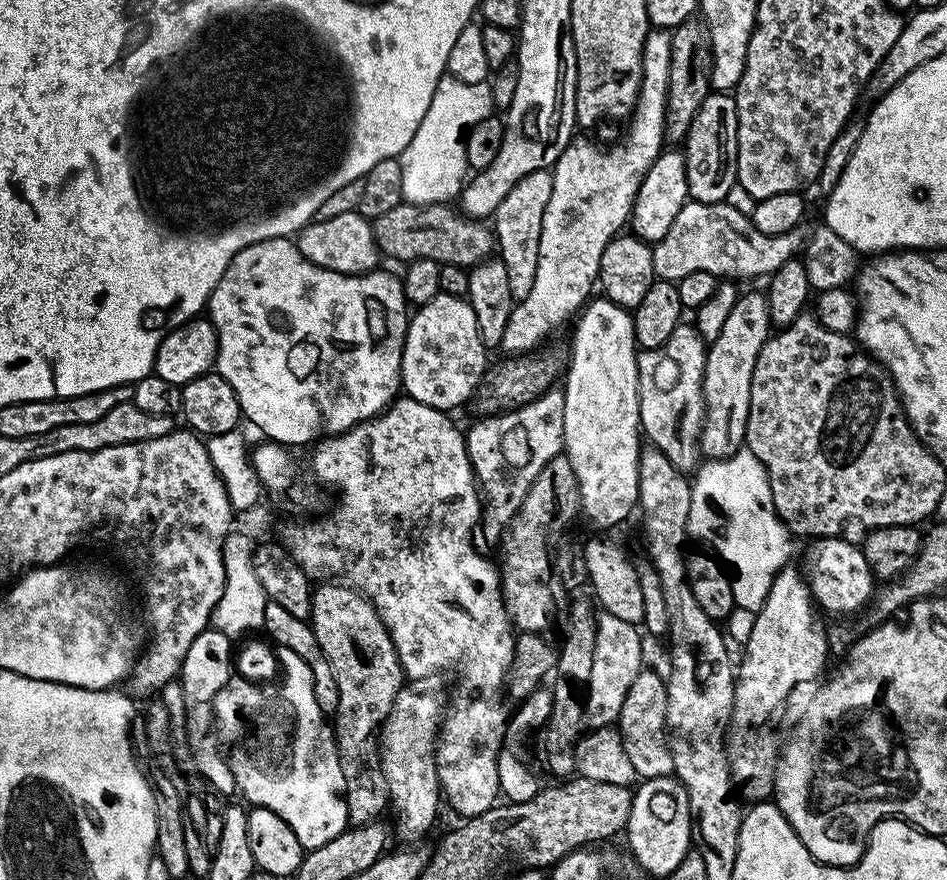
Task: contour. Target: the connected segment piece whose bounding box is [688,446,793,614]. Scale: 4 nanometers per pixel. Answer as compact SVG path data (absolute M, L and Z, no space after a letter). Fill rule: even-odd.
M745 446L724 460L705 459L691 481L689 537L712 540L717 532L724 539L717 542L715 551L730 569L733 605L755 614L766 602L774 578L789 563L793 543L788 527L774 510L766 470Z

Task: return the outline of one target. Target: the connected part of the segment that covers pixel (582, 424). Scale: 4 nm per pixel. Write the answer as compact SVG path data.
M607 298L599 299L593 299L579 313L578 319L575 321L575 324L577 324L576 333L572 336L572 361L569 364L567 361L566 379L563 381L563 384L565 384L562 384L562 391L564 393L564 447L562 452L563 455L570 458L570 466L574 466L574 478L578 478L580 512L582 516L585 516L596 528L616 528L631 512L633 515L637 511L640 503L638 498L638 462L640 461L640 449L642 447L642 433L640 431L640 411L638 410L638 402L640 401L638 398L638 366L636 365L638 345L629 309L619 308L618 305L610 302Z

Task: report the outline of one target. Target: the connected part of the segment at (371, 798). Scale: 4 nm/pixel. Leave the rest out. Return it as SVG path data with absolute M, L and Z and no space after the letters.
M324 584L312 593L312 633L334 670L334 682L340 691L340 702L334 716L334 731L344 766L347 788L348 823L371 824L389 807L386 778L381 768L378 733L392 712L396 693L406 677L396 657L396 644L380 613L363 591L355 592L344 584Z

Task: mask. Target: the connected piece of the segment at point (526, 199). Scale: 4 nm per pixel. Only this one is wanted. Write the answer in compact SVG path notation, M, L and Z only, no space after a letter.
M551 171L526 174L526 178L522 178L518 186L502 198L494 213L494 244L498 249L498 259L506 266L513 301L526 298L534 286L534 274L538 270L538 238L542 238L542 214L546 214L551 189Z

